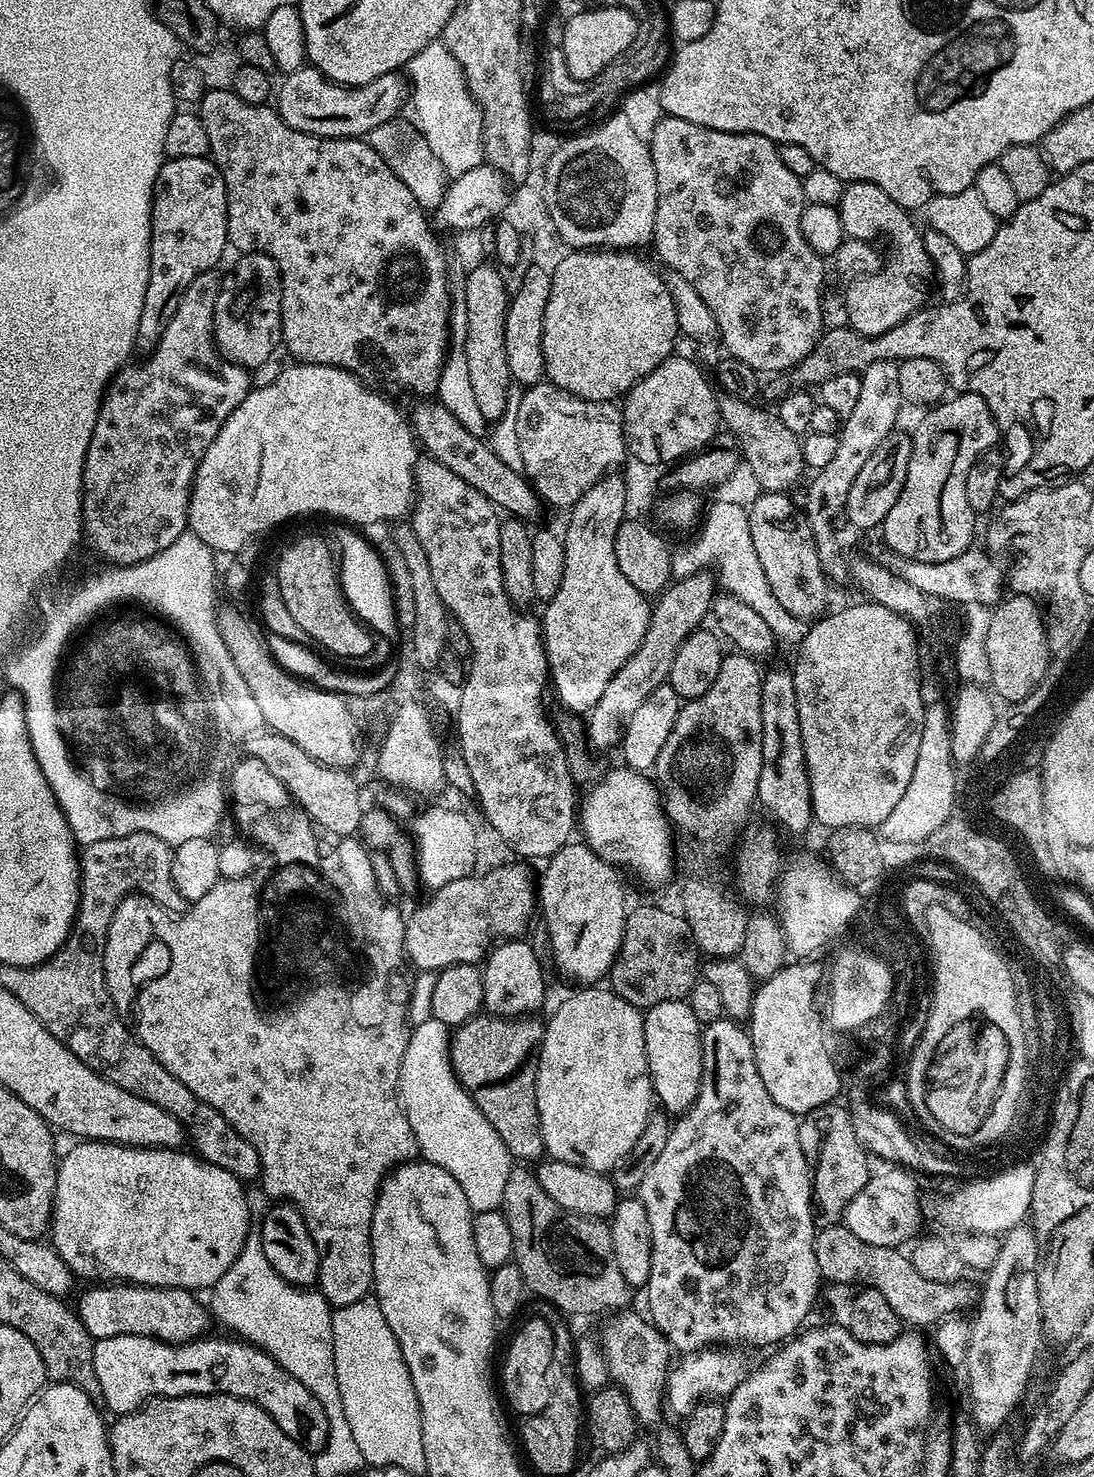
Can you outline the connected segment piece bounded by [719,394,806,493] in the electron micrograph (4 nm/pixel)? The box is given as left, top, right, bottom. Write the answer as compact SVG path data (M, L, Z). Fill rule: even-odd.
M724 394L719 397L720 418L723 427L729 428L736 435L738 452L742 460L754 470L761 489L765 492L787 493L800 479L806 475L802 450L801 437L794 430L789 430L780 421L775 411L767 412L764 408L755 408L755 403L739 400Z

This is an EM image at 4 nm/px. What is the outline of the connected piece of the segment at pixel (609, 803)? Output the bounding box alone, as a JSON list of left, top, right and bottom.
[578,767,674,884]

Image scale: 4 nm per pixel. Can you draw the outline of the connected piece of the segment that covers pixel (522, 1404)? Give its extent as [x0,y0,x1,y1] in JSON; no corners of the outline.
[502,1318,555,1418]

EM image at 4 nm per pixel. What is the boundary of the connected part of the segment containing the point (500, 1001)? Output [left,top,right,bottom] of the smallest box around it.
[482,938,544,1018]

